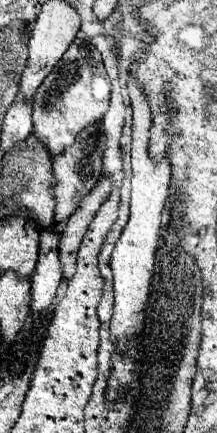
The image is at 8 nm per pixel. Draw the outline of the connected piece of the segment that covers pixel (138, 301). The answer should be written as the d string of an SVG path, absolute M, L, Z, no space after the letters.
M130 79L128 85L132 107L134 107L134 139L132 139L132 203L130 203L130 221L126 223L112 259L110 267L114 273L114 317L112 317L112 335L114 337L134 337L140 333L144 323L144 303L148 297L150 275L154 267L154 253L158 247L160 227L162 227L162 209L168 199L168 183L170 183L170 165L168 159L154 163L148 153L148 127L150 127L150 109L146 105L144 95L138 85Z

